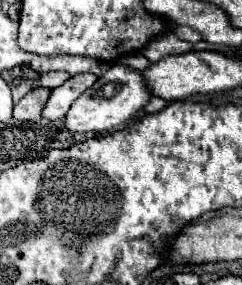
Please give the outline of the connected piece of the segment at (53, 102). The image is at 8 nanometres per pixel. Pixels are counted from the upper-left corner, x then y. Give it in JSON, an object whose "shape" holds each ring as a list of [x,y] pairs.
{"shape":[[[76,74],[68,82],[50,90],[50,98],[44,104],[42,116],[48,120],[62,120],[72,106],[72,102],[80,96],[80,92],[88,90],[96,82],[94,74]]]}

